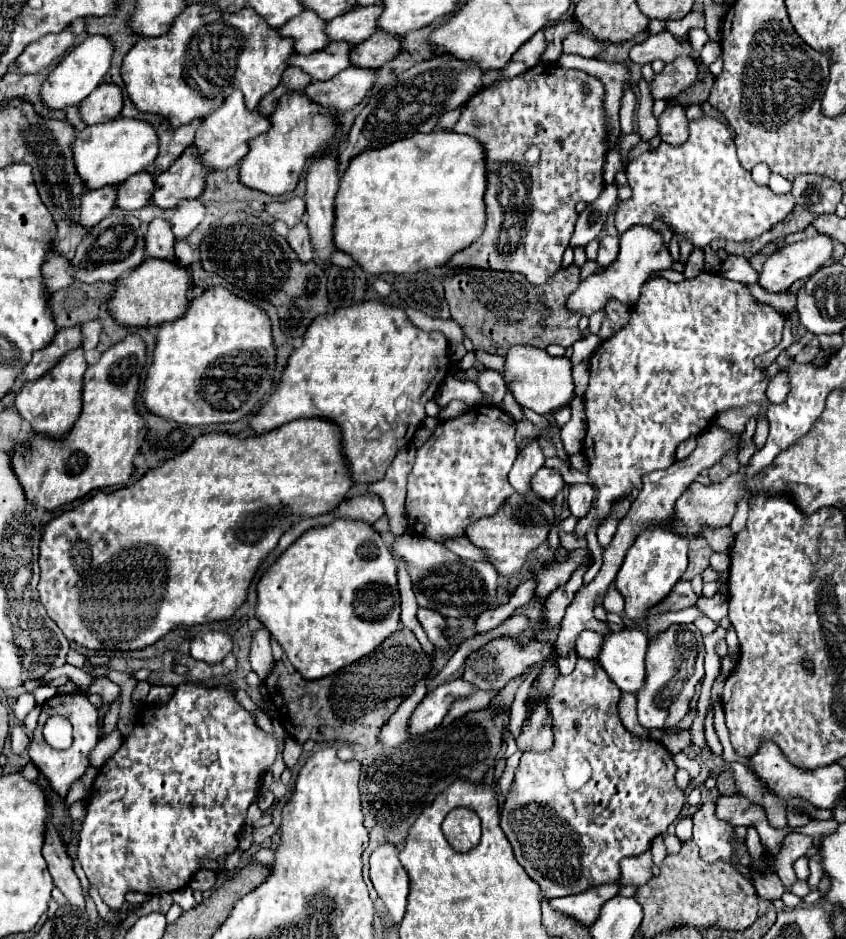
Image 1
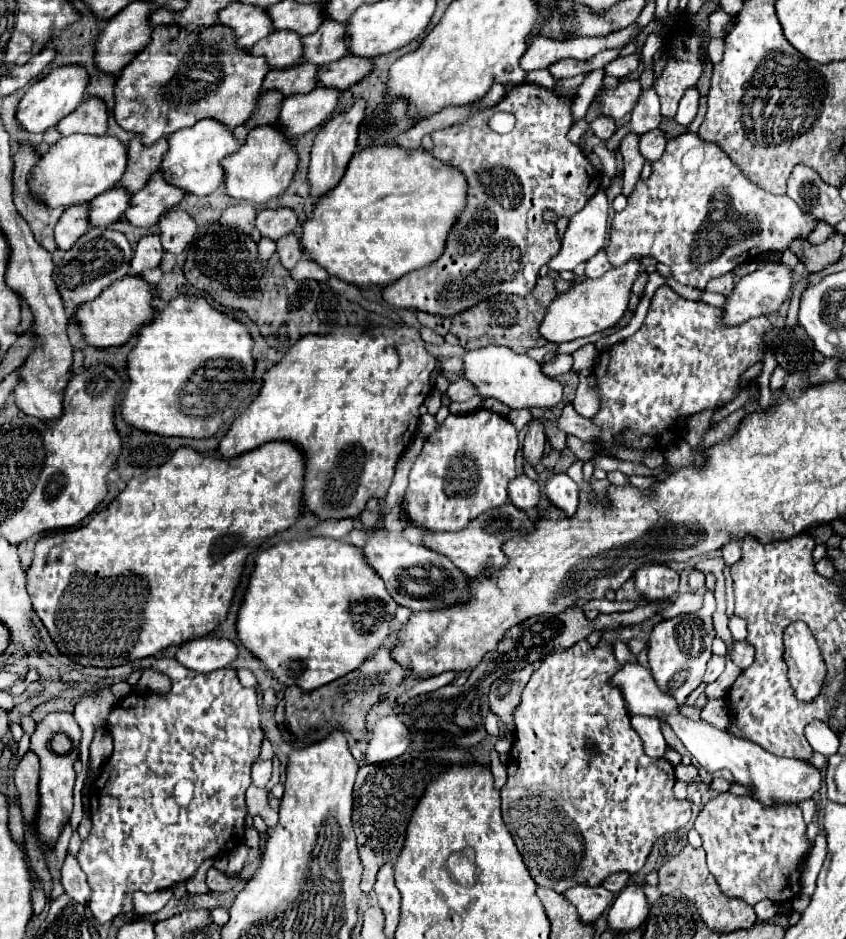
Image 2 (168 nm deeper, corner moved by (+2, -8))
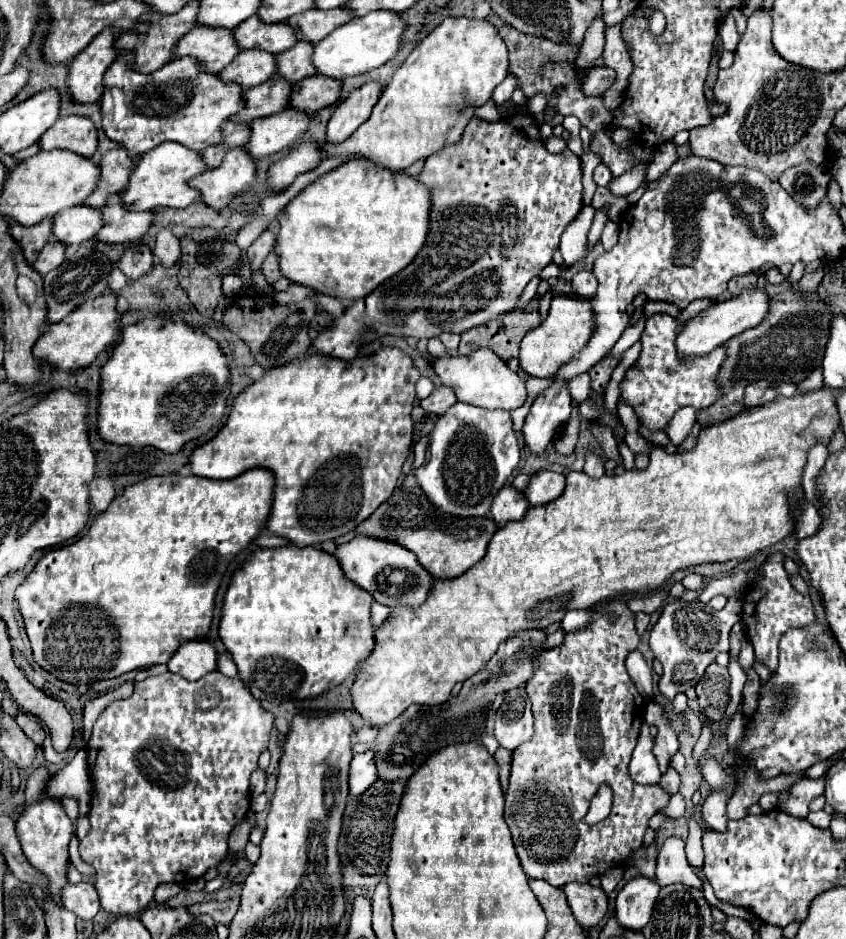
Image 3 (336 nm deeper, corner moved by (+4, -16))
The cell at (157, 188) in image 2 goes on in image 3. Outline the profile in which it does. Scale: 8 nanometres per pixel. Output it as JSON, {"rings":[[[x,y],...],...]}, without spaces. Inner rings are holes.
{"rings":[[[111,194],[107,204],[101,208],[103,228],[97,232],[95,240],[103,244],[119,244],[119,242],[137,242],[149,230],[155,212],[127,212],[123,204],[119,204],[119,194]]]}

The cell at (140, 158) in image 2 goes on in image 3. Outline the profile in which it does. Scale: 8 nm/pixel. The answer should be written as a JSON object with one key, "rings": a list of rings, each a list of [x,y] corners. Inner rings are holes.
{"rings":[[[117,148],[105,152],[97,166],[101,170],[99,182],[83,200],[83,204],[91,208],[103,208],[103,202],[109,194],[119,194],[127,186],[127,176],[131,174],[131,168],[135,168],[135,162],[127,156],[127,152],[123,152],[123,148]]]}

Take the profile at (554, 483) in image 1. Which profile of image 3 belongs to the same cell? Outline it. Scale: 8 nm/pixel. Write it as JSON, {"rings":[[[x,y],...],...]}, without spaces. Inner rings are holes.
{"rings":[[[503,486],[499,490],[499,496],[495,496],[491,508],[489,508],[489,514],[487,518],[491,516],[491,520],[497,524],[497,526],[503,526],[507,522],[513,522],[513,520],[521,520],[527,512],[529,504],[523,496],[523,492],[515,490],[513,486]]]}

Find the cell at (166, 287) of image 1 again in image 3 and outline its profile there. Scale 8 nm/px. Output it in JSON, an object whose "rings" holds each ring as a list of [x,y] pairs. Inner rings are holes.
{"rings":[[[101,294],[93,300],[85,300],[83,304],[79,304],[79,308],[75,308],[75,312],[65,316],[61,322],[47,326],[47,330],[39,336],[33,346],[33,356],[65,372],[89,366],[99,356],[99,352],[109,348],[119,336],[115,304],[115,294]]]}

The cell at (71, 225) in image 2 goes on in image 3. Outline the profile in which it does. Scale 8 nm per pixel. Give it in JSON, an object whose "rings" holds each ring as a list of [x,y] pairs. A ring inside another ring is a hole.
{"rings":[[[51,240],[37,256],[37,260],[33,262],[33,270],[41,276],[45,276],[47,272],[51,272],[53,268],[61,266],[65,258],[65,246],[61,246],[57,240]]]}

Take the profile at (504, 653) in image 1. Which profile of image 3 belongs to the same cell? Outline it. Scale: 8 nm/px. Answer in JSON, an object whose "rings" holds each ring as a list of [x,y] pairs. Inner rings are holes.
{"rings":[[[525,686],[509,690],[505,702],[497,710],[495,738],[501,748],[515,750],[533,736],[533,716],[531,702],[525,694]]]}

